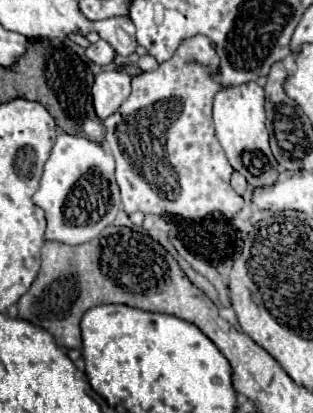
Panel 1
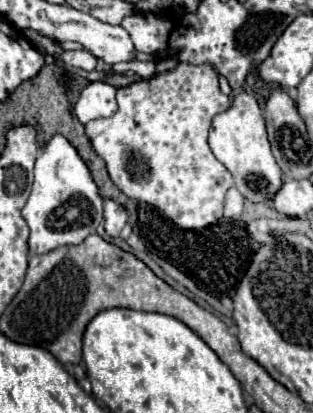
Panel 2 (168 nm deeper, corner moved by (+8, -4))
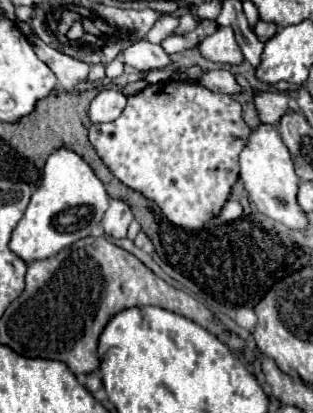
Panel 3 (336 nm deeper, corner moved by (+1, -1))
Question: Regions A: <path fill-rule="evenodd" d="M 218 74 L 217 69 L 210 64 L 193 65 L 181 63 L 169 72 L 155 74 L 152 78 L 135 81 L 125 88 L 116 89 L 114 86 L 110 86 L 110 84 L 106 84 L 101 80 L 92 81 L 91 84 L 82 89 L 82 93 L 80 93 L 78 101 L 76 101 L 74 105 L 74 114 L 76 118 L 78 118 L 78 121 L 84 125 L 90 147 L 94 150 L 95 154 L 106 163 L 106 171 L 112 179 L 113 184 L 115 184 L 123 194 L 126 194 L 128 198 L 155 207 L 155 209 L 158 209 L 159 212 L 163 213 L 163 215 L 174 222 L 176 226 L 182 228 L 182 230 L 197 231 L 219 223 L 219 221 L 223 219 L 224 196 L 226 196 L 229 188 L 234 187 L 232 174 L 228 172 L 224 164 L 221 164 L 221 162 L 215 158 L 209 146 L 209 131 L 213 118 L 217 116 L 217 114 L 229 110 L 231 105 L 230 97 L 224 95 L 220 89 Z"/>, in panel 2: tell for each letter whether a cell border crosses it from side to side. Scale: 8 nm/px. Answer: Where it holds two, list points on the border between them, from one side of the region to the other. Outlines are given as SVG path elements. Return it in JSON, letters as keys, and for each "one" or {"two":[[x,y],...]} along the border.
{"A":{"two":[[117,89],[117,107],[113,114],[107,117],[97,117],[84,125]]}}

